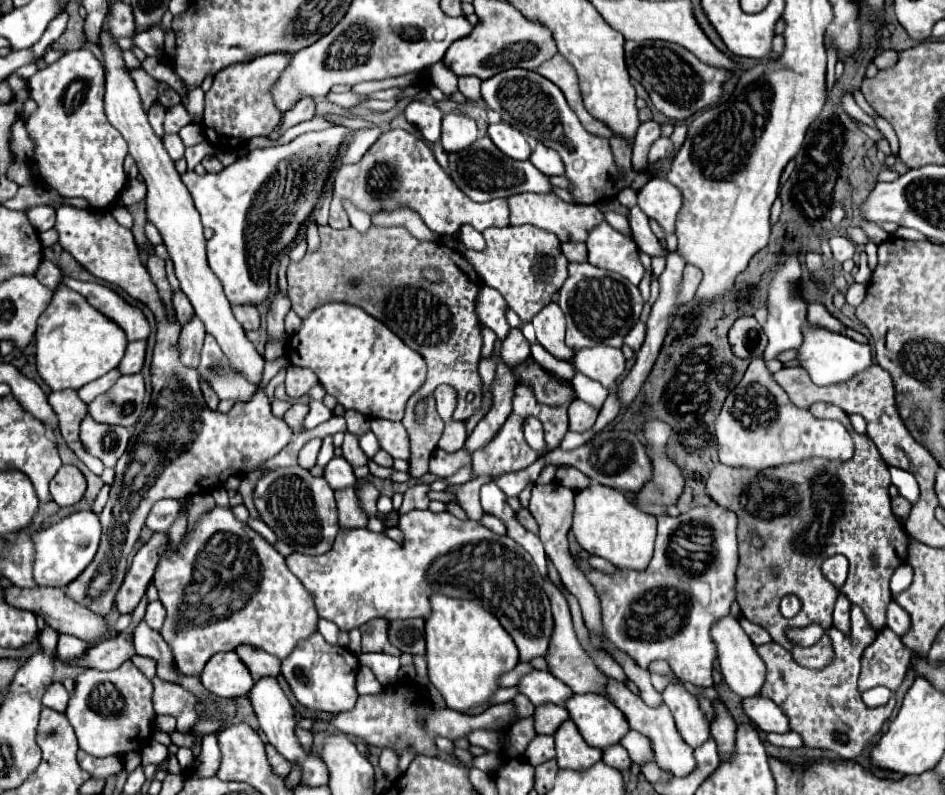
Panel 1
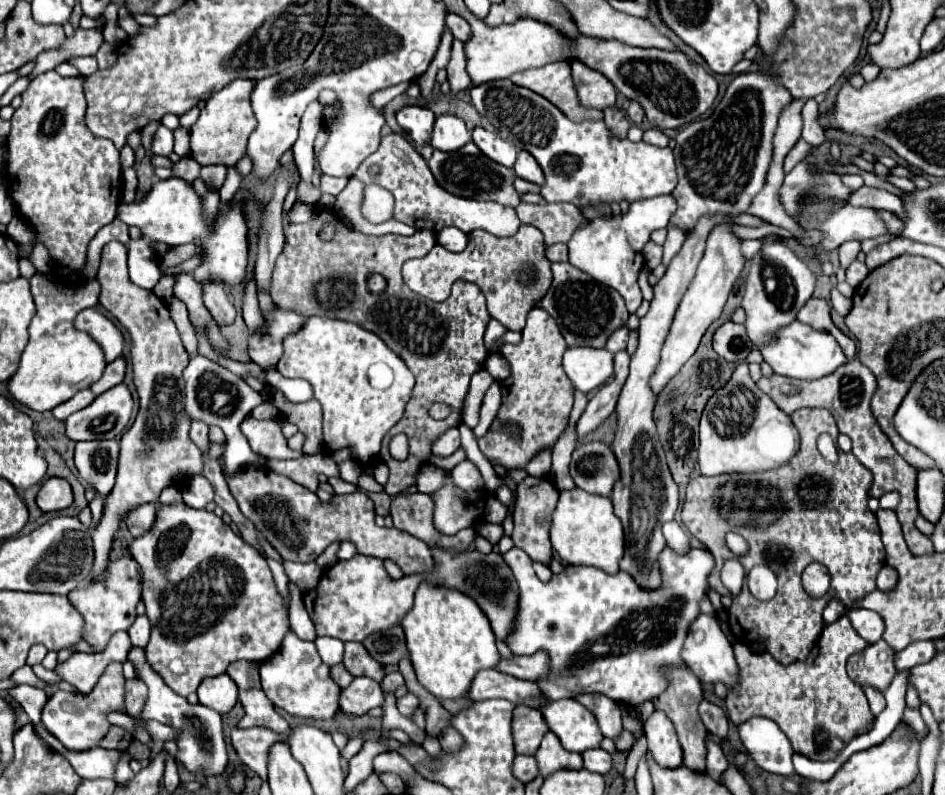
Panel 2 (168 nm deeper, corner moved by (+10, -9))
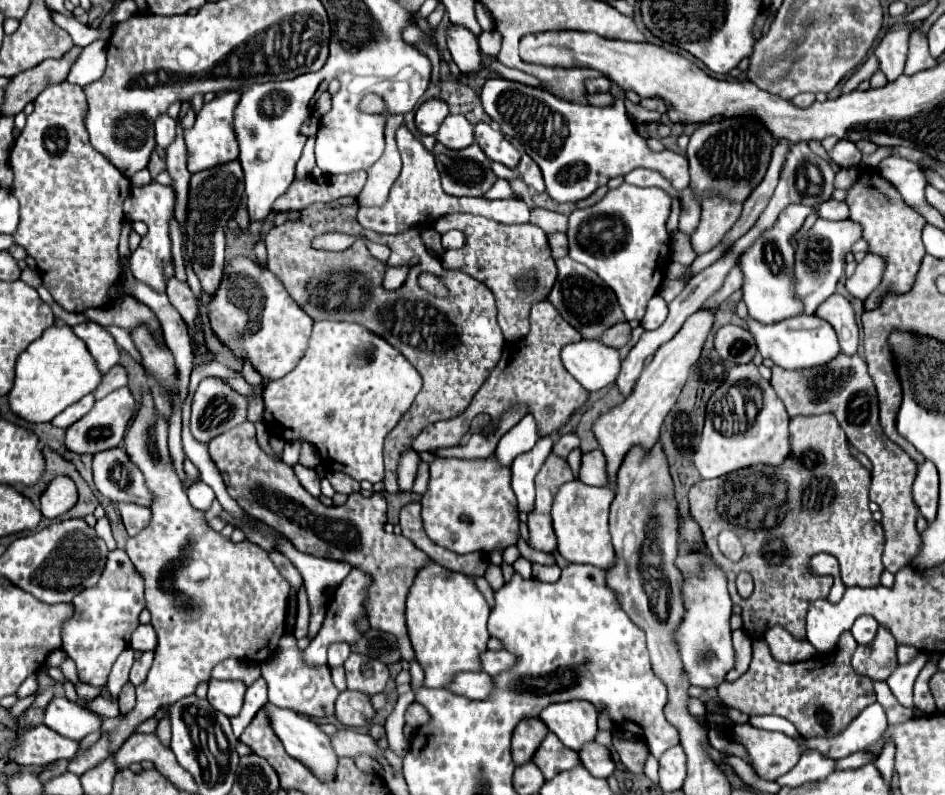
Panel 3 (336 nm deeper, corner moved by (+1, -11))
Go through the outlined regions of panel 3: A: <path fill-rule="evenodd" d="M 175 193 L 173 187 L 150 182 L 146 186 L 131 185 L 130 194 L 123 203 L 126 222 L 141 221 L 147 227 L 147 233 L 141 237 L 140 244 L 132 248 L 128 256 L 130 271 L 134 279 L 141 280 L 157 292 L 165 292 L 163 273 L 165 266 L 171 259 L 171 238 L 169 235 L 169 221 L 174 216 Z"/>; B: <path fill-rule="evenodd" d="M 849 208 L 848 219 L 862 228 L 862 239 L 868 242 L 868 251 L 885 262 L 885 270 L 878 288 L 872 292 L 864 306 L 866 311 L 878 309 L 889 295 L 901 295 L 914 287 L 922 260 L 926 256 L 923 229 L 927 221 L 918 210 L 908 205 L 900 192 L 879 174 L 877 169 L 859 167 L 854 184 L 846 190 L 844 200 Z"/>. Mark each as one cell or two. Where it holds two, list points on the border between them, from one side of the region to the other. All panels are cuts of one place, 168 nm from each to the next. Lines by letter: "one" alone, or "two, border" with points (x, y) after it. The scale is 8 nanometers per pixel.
A: one
B: one

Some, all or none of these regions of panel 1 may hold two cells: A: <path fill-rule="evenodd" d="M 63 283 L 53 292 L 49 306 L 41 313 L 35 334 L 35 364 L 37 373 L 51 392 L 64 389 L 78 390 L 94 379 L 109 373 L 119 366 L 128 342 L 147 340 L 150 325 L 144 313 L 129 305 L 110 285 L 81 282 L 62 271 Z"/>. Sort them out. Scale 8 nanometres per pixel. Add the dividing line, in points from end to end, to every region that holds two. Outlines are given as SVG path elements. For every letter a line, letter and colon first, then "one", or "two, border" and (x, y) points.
A: two, border (63, 282), (66, 286), (77, 291), (94, 308), (112, 320), (123, 331), (127, 342)

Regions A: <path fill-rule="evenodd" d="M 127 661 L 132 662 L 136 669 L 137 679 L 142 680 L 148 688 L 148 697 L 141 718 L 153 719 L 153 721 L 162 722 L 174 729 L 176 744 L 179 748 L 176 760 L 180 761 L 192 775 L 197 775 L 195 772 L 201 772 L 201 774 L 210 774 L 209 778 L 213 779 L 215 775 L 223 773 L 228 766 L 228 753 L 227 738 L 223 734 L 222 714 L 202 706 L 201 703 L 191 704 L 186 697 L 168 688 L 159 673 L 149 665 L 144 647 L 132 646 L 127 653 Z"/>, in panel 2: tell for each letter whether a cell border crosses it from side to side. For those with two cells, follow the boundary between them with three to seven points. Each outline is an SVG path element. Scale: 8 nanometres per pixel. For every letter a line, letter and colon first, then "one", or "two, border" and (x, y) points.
A: one

